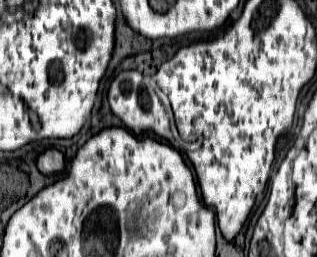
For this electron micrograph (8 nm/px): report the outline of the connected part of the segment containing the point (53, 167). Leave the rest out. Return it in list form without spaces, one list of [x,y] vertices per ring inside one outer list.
[[[46,150],[44,154],[38,156],[36,160],[38,164],[38,170],[44,174],[44,176],[54,176],[54,174],[60,174],[64,172],[66,168],[66,160],[64,160],[64,154],[60,150]]]

